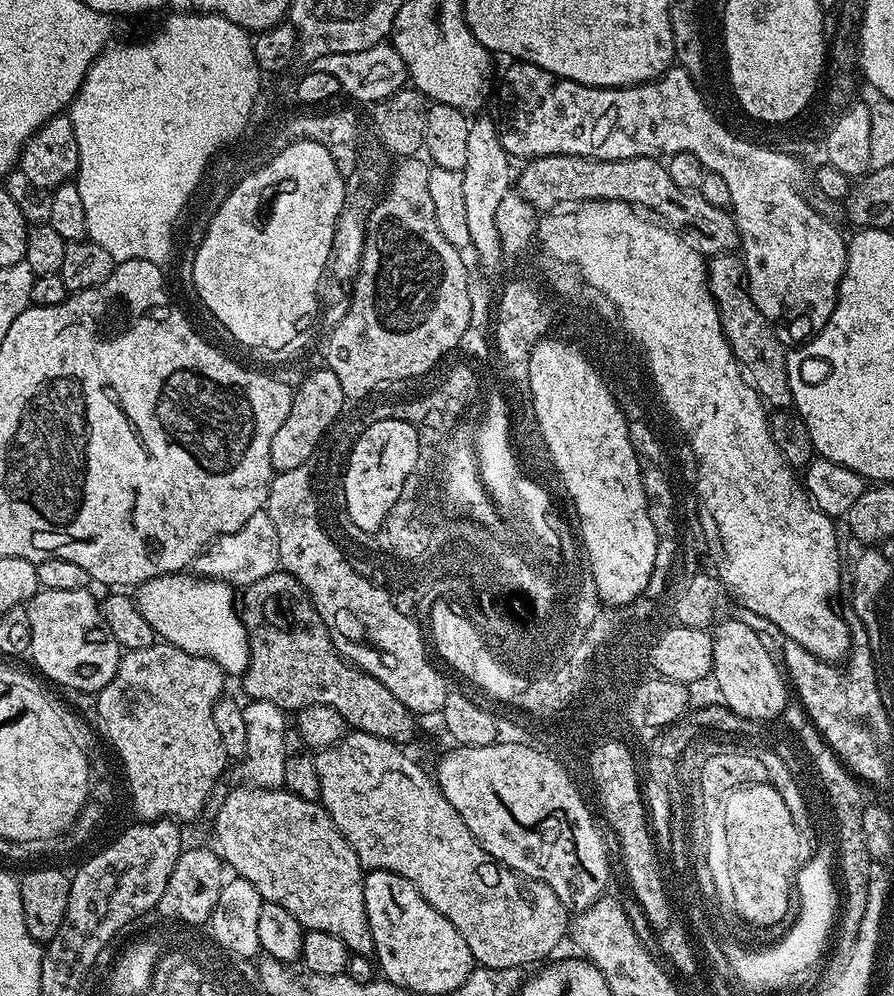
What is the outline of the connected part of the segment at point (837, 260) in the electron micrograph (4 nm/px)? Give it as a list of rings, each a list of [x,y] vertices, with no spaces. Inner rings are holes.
[[[512,62],[512,65],[504,72],[504,85],[499,85],[498,96],[504,99],[504,121],[499,121],[500,137],[502,138],[502,146],[508,151],[509,156],[513,158],[535,158],[537,156],[591,156],[593,160],[625,160],[626,158],[634,158],[635,156],[650,156],[653,158],[672,157],[679,152],[688,151],[694,154],[701,162],[705,170],[714,174],[722,174],[722,178],[726,178],[726,186],[730,186],[730,205],[731,211],[736,218],[736,225],[740,231],[739,251],[742,253],[744,261],[744,275],[748,286],[748,293],[752,295],[752,301],[758,306],[758,310],[766,317],[767,320],[780,324],[805,324],[806,327],[812,328],[776,328],[776,336],[786,346],[800,346],[812,339],[813,330],[819,330],[826,326],[826,322],[830,318],[830,314],[836,309],[836,296],[840,293],[840,283],[844,277],[846,270],[846,258],[848,257],[848,246],[846,236],[843,236],[837,225],[828,221],[821,214],[819,207],[814,203],[811,204],[798,189],[792,185],[792,180],[796,180],[800,176],[802,170],[801,161],[795,163],[792,160],[784,159],[784,156],[775,156],[770,152],[762,152],[752,149],[749,144],[741,144],[738,140],[732,139],[732,135],[721,131],[718,122],[712,121],[714,114],[708,108],[705,100],[705,93],[700,90],[693,76],[682,67],[673,66],[659,76],[656,80],[650,80],[646,84],[634,84],[631,88],[592,88],[587,82],[578,82],[579,79],[561,80],[555,76],[550,70],[542,70],[536,64],[526,64],[523,62]]]

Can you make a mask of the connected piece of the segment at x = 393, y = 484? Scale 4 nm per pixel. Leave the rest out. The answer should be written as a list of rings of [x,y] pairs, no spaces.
[[[386,420],[376,422],[354,446],[344,475],[344,499],[342,507],[348,511],[348,520],[360,532],[375,534],[390,514],[390,508],[398,499],[403,483],[415,470],[418,462],[419,442],[414,427],[407,422]]]

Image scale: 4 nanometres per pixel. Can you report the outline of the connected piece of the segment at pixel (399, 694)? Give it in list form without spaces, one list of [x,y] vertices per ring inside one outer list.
[[[307,467],[286,470],[273,475],[272,484],[268,488],[266,511],[278,530],[278,554],[280,568],[289,572],[303,586],[312,604],[318,610],[336,651],[348,663],[360,668],[366,674],[378,678],[398,702],[407,706],[413,714],[432,712],[438,714],[444,709],[444,703],[450,691],[450,685],[444,681],[444,676],[428,661],[428,652],[424,649],[424,640],[420,637],[421,625],[412,616],[402,614],[396,608],[393,595],[380,584],[368,581],[352,569],[350,561],[344,557],[342,549],[338,548],[330,537],[324,533],[320,525],[320,516],[316,499],[312,497],[312,476]]]

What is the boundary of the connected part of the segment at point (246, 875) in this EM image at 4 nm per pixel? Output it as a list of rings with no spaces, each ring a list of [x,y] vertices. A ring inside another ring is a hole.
[[[232,788],[214,813],[217,844],[215,847],[223,863],[229,869],[232,867],[236,871],[233,873],[239,879],[250,882],[250,886],[258,890],[265,902],[282,906],[282,910],[290,910],[290,914],[298,918],[305,930],[322,930],[326,934],[334,934],[334,938],[342,941],[349,953],[371,957],[376,947],[364,913],[366,872],[360,867],[358,854],[354,854],[350,842],[346,842],[346,838],[340,833],[323,804],[298,798],[284,788],[244,788]]]

